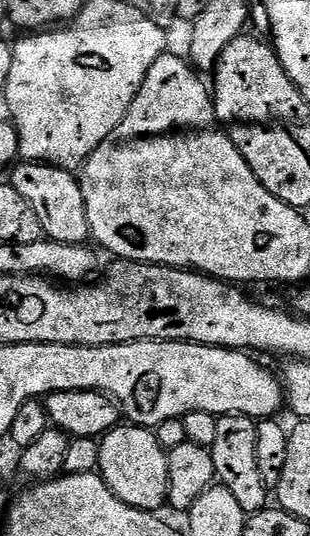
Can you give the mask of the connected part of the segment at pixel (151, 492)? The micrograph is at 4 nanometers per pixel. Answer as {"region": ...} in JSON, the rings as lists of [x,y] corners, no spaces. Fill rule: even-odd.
{"region":[[[119,425],[107,435],[101,436],[98,448],[98,471],[108,489],[112,489],[120,501],[141,511],[155,513],[167,506],[168,452],[160,445],[157,434],[151,428]]]}

